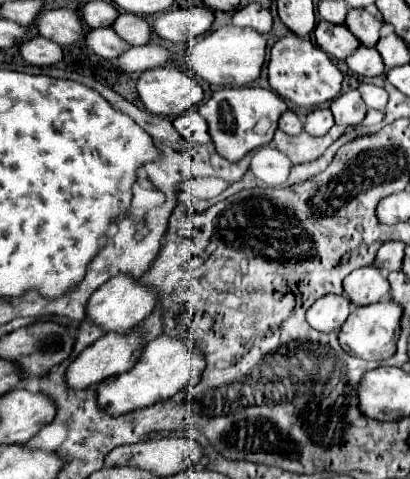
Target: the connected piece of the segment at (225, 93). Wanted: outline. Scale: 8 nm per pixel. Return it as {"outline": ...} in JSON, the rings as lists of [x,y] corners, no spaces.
{"outline":[[[260,86],[222,88],[214,92],[206,104],[198,106],[198,114],[208,124],[208,134],[216,146],[216,152],[230,162],[238,162],[248,152],[268,144],[278,128],[278,118],[286,110],[288,110],[286,102],[276,92]]]}

